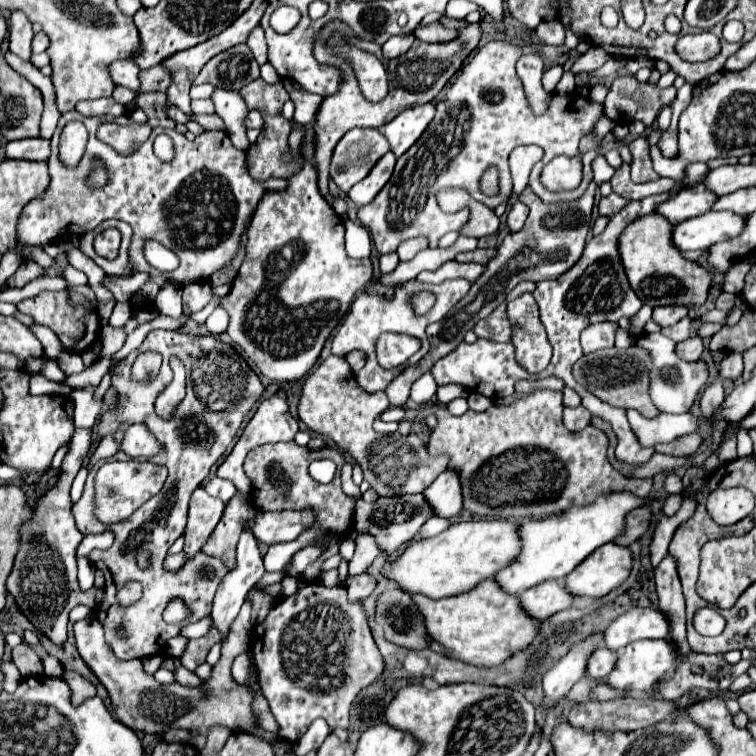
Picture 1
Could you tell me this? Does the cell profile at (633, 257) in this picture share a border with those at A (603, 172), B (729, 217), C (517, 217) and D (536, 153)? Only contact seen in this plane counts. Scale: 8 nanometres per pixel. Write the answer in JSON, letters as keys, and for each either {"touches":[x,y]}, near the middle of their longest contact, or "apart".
{"A":"apart","B":{"touches":[673,240]},"C":"apart","D":"apart"}

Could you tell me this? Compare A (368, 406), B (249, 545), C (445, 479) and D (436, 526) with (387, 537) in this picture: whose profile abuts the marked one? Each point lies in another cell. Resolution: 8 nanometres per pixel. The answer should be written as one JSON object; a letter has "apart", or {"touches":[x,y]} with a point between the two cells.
{"A":{"touches":[401,495]},"B":"apart","C":{"touches":[429,503]},"D":{"touches":[423,524]}}

